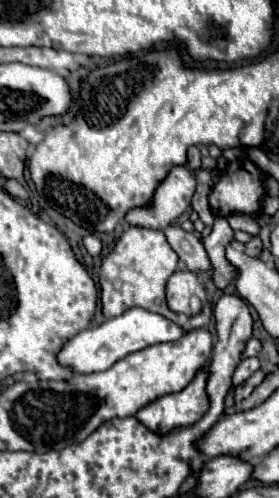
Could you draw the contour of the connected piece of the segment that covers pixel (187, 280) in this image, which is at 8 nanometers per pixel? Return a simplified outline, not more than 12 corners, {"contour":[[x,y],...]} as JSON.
{"contour":[[177,270],[167,280],[167,304],[193,316],[197,296],[207,300],[195,272]]}

